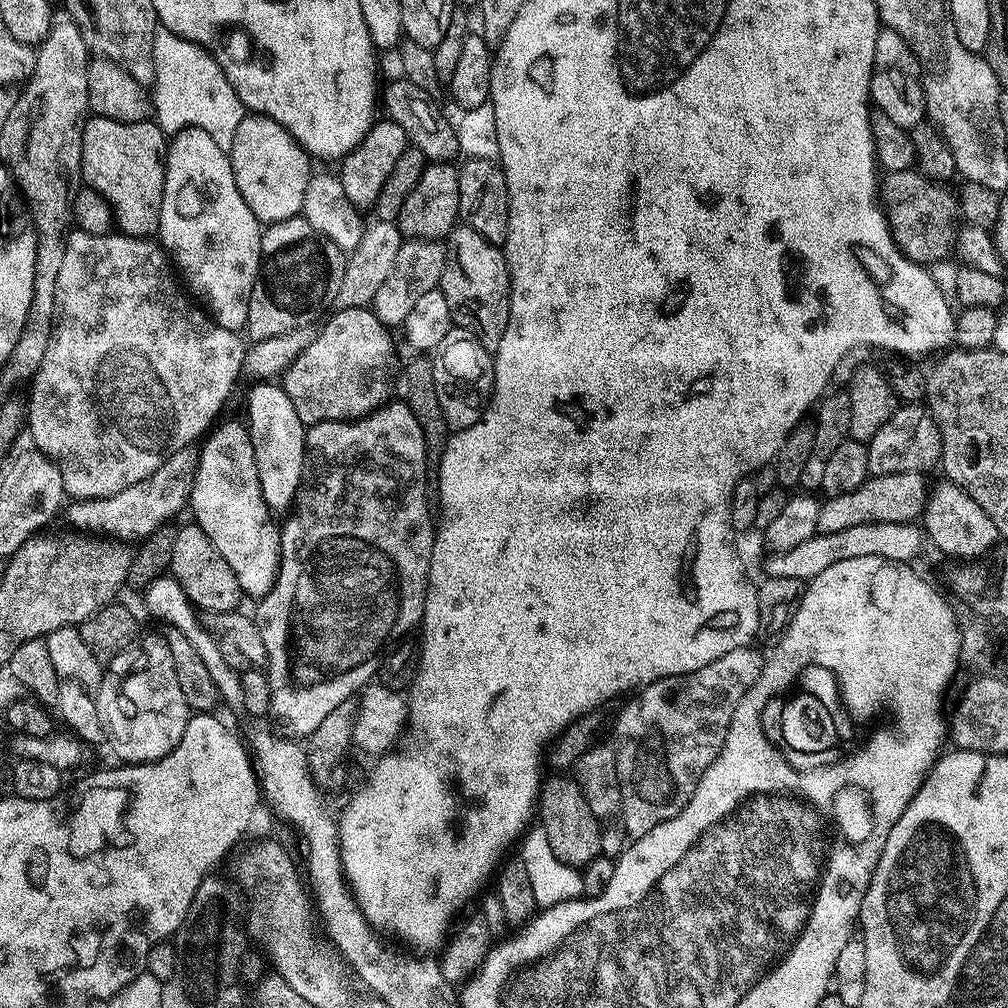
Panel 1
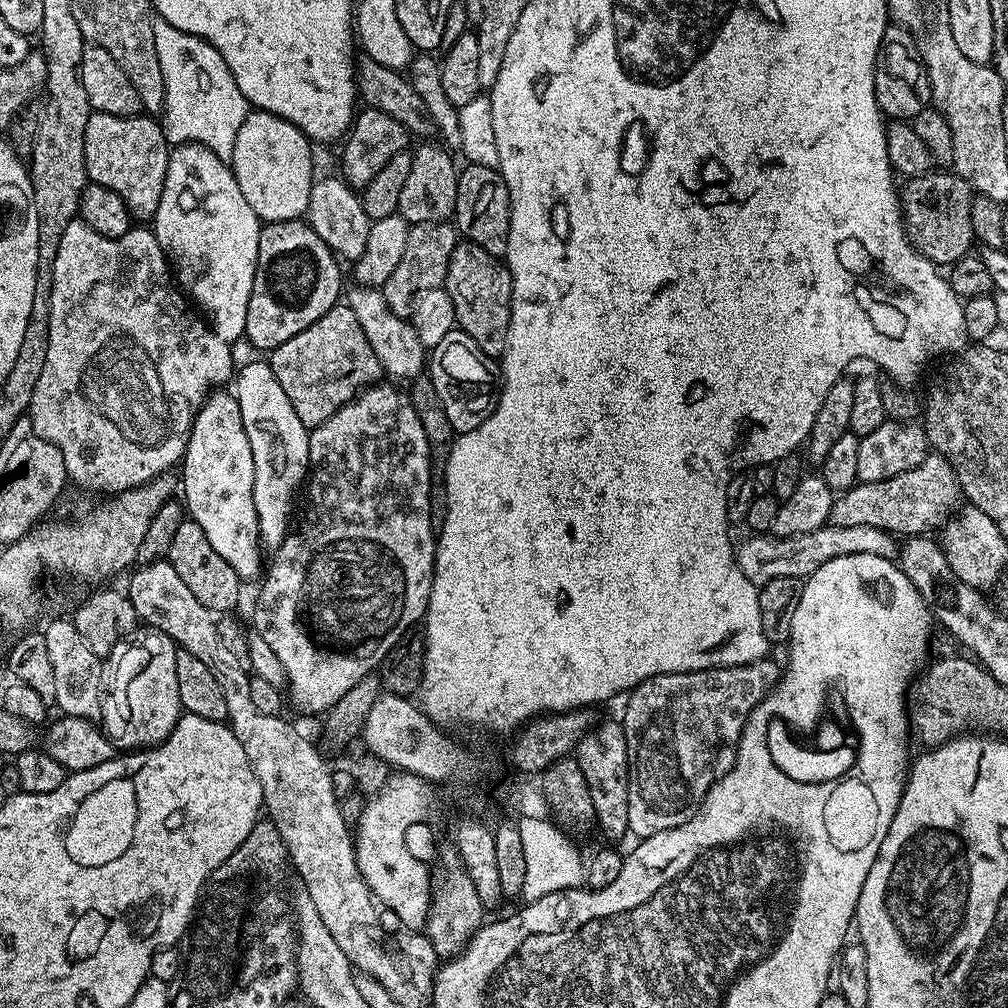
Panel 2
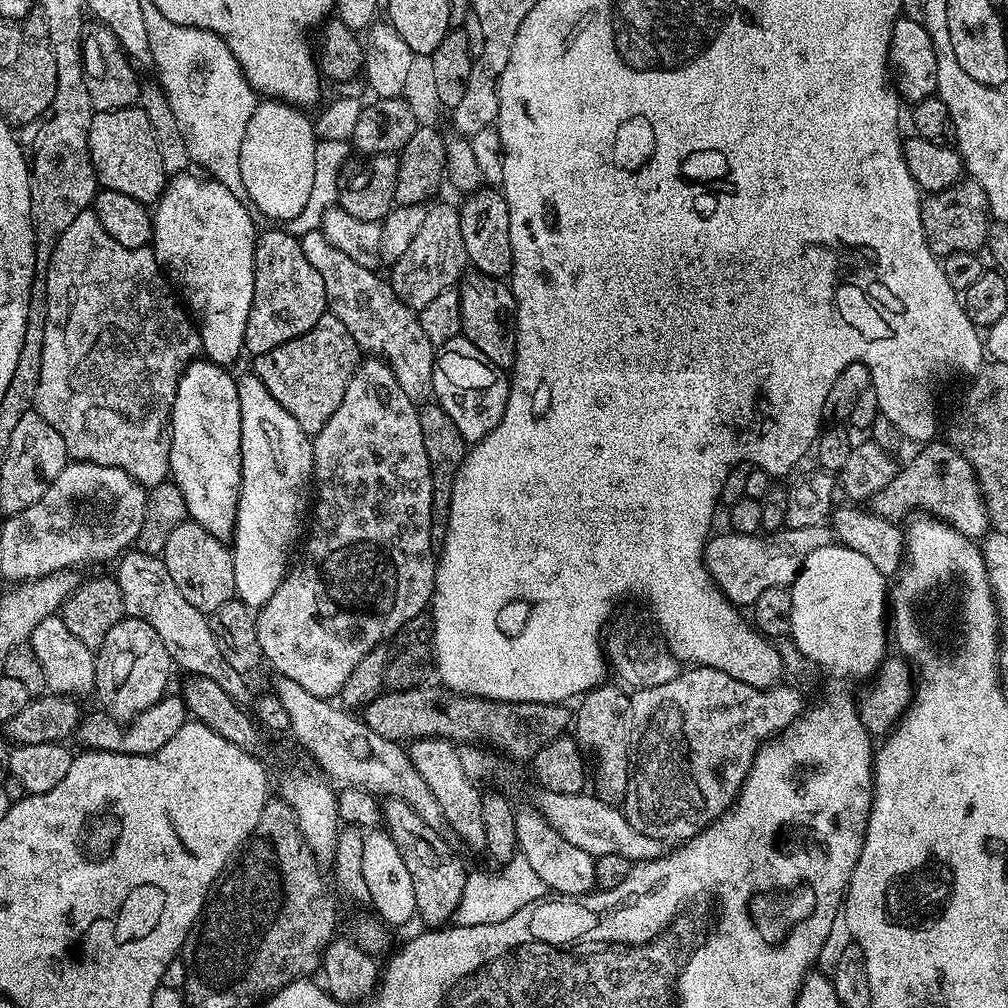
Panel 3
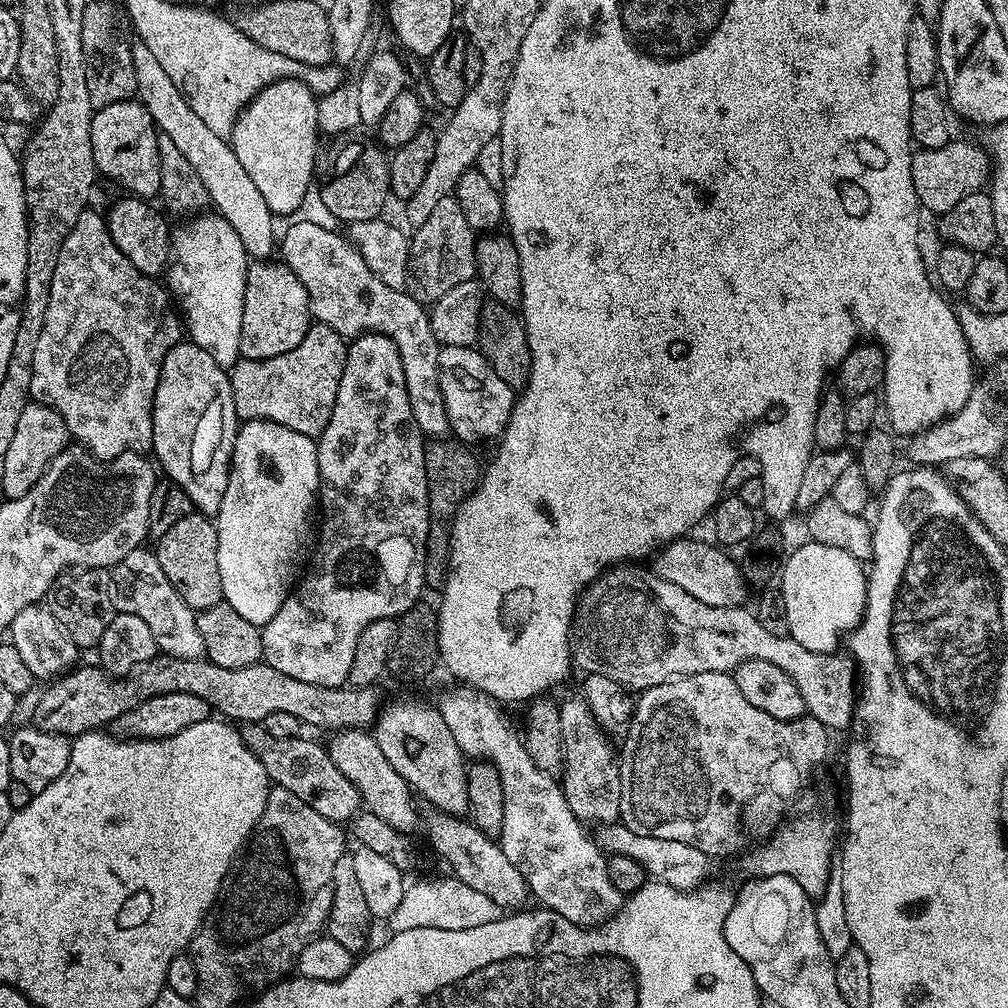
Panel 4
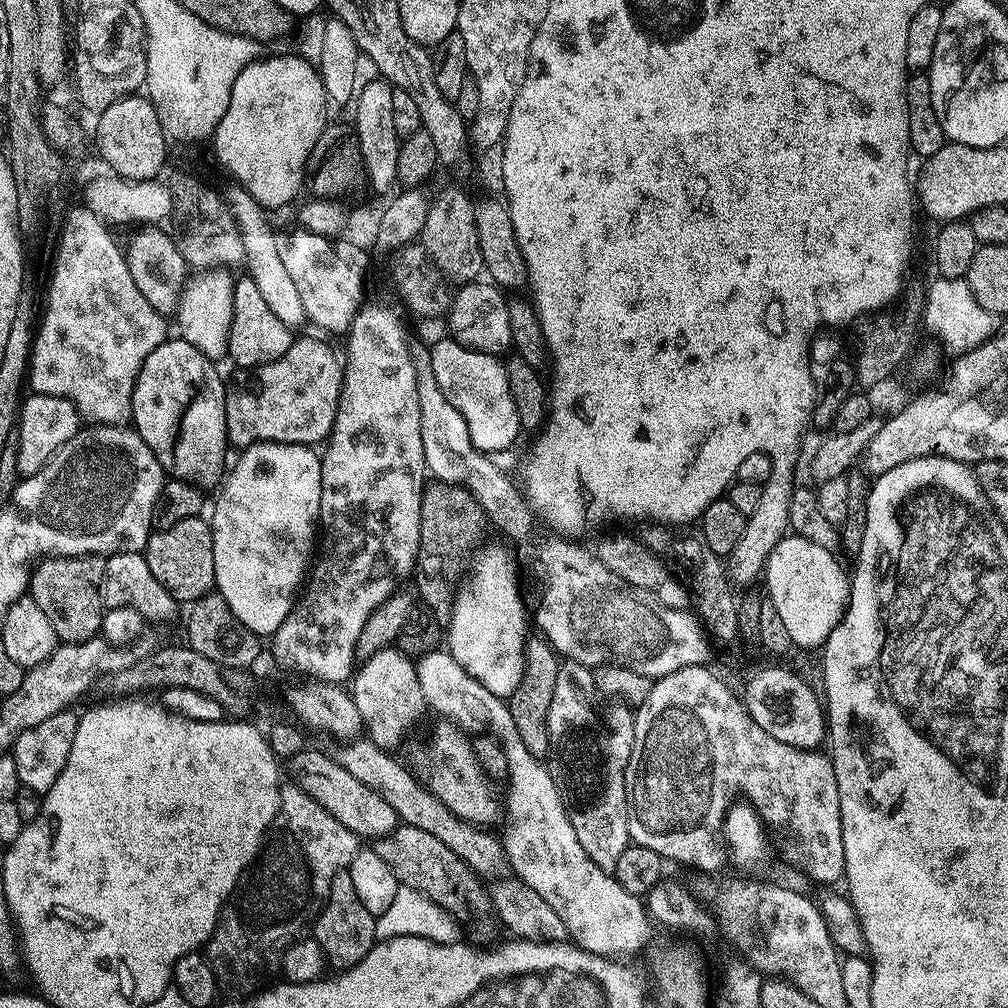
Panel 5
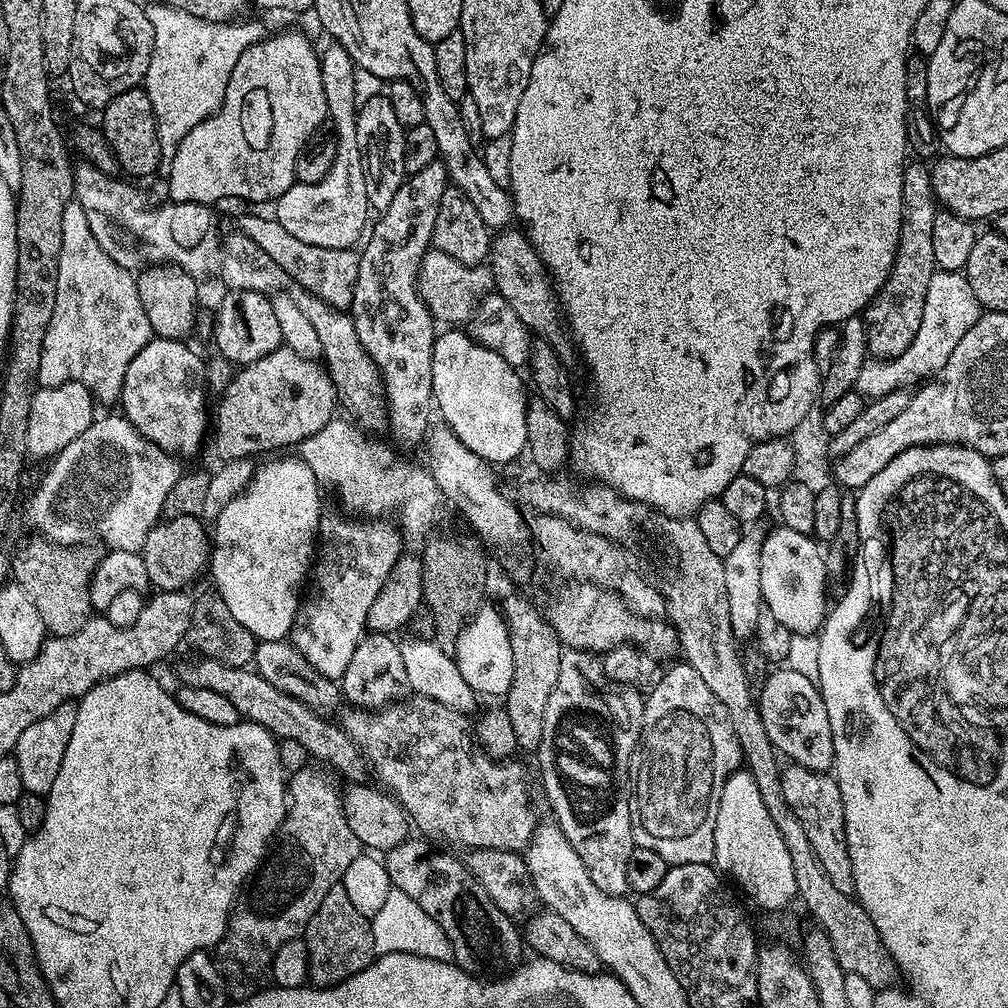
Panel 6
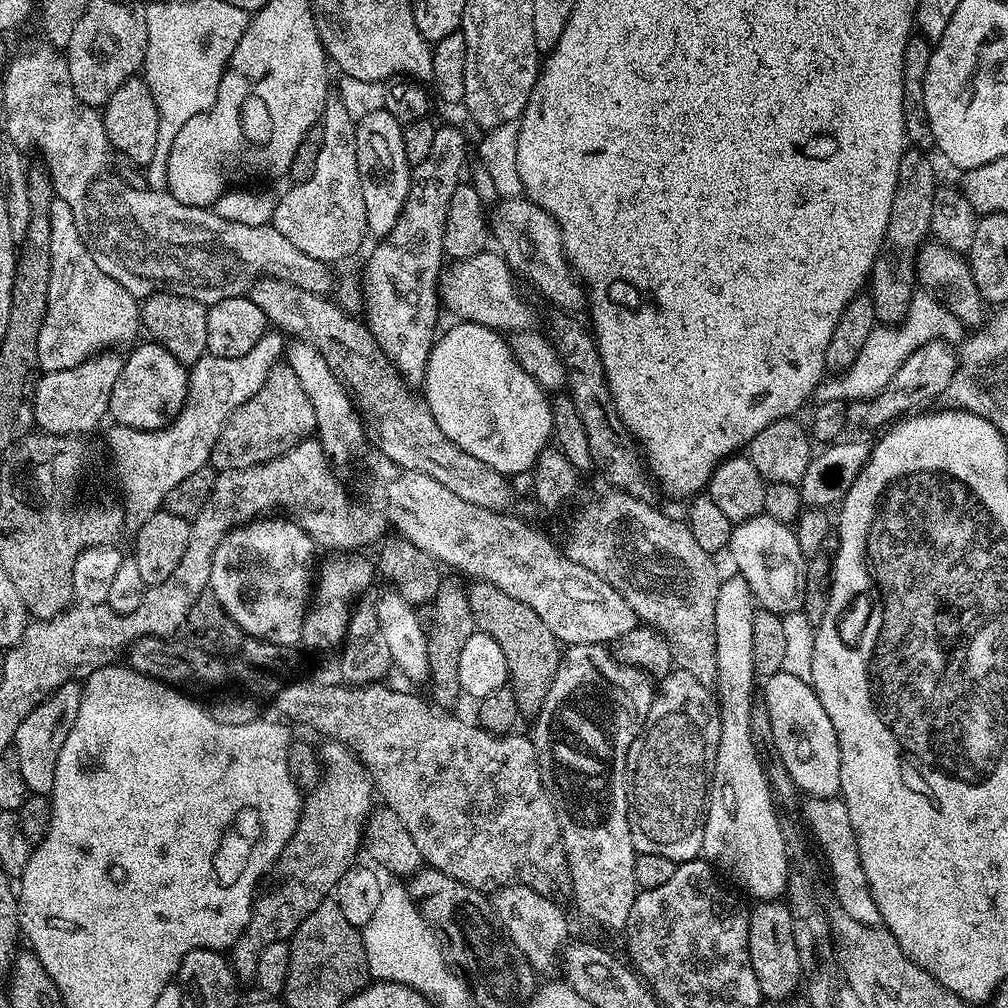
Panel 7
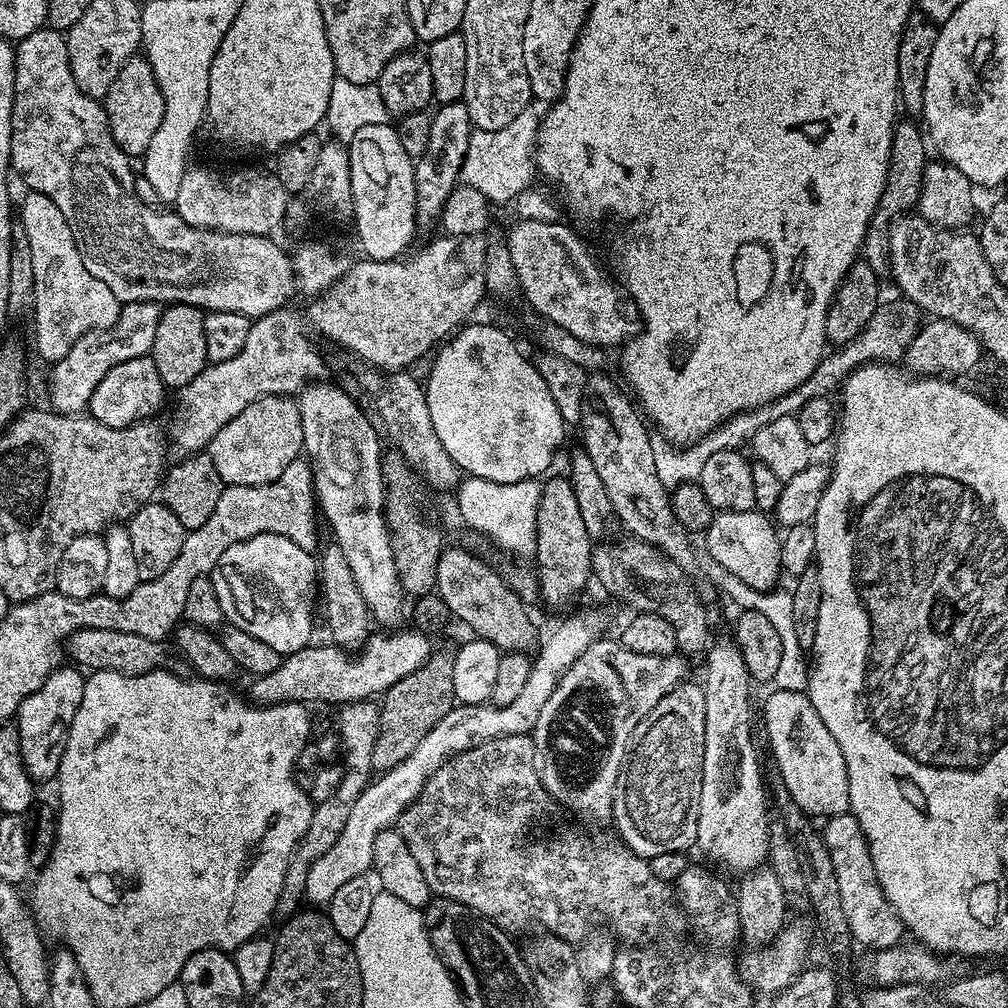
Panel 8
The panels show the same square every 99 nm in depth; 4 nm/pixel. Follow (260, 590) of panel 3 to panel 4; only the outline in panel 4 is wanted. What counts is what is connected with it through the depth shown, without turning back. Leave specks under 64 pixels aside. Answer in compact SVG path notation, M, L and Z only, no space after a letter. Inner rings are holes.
M245 420L237 427L236 441L232 447L232 466L228 470L228 481L226 482L226 494L222 494L222 506L216 512L214 523L218 534L218 574L222 574L223 603L234 606L234 610L238 610L238 614L242 614L242 618L246 618L246 622L257 626L268 624L270 618L274 618L274 614L278 614L278 610L288 593L293 591L310 552L310 541L314 536L312 507L314 509L317 507L319 490L318 454L316 453L316 440L313 437L298 434L298 430L278 426L278 422L270 422L269 420Z

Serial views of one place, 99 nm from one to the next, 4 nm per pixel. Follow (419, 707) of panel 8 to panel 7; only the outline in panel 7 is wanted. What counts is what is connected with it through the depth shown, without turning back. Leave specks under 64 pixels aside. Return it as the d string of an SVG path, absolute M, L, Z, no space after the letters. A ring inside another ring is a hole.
M445 579L440 585L434 606L434 624L428 629L428 680L432 684L431 699L439 707L448 710L456 699L461 699L460 679L458 678L458 658L462 658L462 646L478 631L476 619L470 610L465 585L456 580Z

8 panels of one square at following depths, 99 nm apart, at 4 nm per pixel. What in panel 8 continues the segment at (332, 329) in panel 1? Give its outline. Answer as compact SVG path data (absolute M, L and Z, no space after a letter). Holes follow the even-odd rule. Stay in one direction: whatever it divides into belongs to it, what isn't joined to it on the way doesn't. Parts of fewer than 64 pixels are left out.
M267 396L250 402L238 418L230 418L214 434L206 449L225 485L234 486L262 486L282 478L286 466L301 459L303 450L302 414L292 396Z

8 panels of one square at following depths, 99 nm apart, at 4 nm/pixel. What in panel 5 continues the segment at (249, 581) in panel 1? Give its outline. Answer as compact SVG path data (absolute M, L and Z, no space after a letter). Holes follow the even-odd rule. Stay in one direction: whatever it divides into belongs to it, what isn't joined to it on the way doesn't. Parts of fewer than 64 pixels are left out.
M169 338L160 343L146 358L136 379L132 395L132 418L136 432L150 446L154 458L173 480L185 480L201 490L215 489L226 472L224 451L229 451L228 431L226 430L226 406L224 394L226 380L220 377L217 365L202 350L190 346L190 342L179 338Z

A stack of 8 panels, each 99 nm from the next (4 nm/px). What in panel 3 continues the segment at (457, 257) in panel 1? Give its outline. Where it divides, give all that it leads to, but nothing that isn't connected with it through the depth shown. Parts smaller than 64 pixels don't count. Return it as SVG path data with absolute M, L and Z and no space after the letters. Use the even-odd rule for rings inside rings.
M475 270L465 271L458 284L462 306L462 335L487 358L495 368L511 369L516 361L516 300L511 287L503 279Z

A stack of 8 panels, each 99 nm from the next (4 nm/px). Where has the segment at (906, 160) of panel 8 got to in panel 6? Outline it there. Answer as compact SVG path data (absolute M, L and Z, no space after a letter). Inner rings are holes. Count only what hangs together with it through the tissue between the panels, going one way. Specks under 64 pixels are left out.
M905 163L902 174L902 222L900 223L900 237L898 250L888 272L884 287L869 304L864 307L862 319L866 330L868 343L868 356L878 360L893 360L914 342L914 334L918 334L918 326L922 326L922 314L926 302L926 290L930 286L930 278L936 273L937 266L934 262L934 218L938 211L938 201L932 193L930 168L927 163Z

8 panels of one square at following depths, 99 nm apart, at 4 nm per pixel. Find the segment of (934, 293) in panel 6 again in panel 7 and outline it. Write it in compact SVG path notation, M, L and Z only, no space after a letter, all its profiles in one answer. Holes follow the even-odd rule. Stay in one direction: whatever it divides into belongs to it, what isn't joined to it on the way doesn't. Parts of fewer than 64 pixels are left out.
M917 291L913 295L907 314L899 325L876 327L870 334L870 338L866 338L866 346L862 346L858 358L854 358L849 368L839 374L825 375L815 390L815 399L819 402L872 400L886 386L886 382L894 378L898 366L902 366L902 362L906 362L906 358L910 358L914 350L918 350L920 346L926 346L926 342L931 340L959 341L965 332L965 325L961 324L958 317L947 306L940 303L931 292Z

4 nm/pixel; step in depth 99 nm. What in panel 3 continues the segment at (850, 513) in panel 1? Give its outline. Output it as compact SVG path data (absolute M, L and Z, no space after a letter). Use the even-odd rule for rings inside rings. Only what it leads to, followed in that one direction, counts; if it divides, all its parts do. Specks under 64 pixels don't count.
M940 438L927 441L921 448L924 449L905 468L903 465L888 485L872 496L871 511L893 522L903 521L913 514L927 514L943 520L962 534L983 537L990 528L988 511L970 462L966 462L964 455L951 443Z

